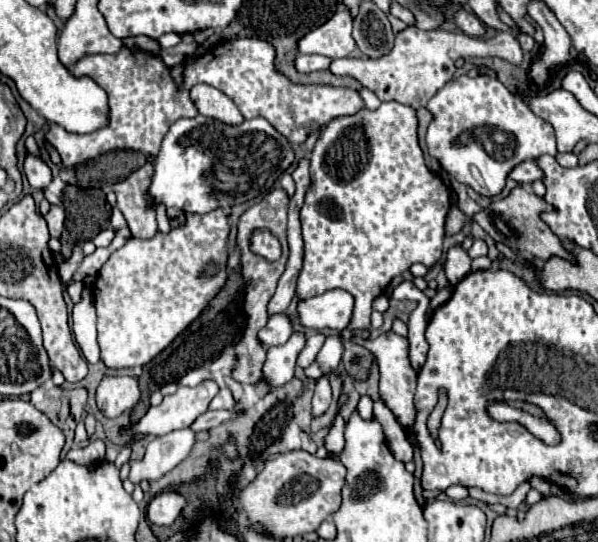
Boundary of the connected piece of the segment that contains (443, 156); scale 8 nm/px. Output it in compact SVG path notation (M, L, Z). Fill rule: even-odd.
M461 75L447 81L447 85L431 97L427 109L433 115L427 129L429 155L437 159L453 179L483 197L499 195L515 165L535 161L541 155L557 155L551 123L531 113L527 103L489 75Z

